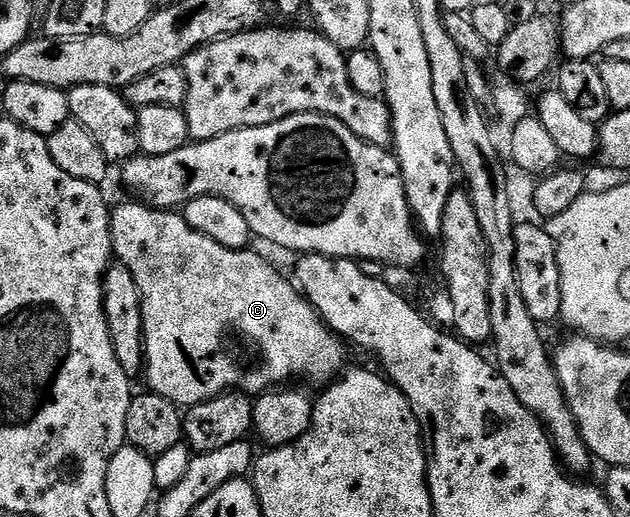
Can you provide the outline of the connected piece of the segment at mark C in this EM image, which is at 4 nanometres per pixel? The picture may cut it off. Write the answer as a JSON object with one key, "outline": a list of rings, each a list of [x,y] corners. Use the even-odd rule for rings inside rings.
{"outline":[[[147,203],[124,204],[112,212],[112,250],[115,259],[134,274],[134,282],[138,282],[138,290],[142,298],[142,326],[144,327],[144,370],[148,376],[147,387],[157,396],[174,402],[181,409],[187,410],[195,404],[201,404],[215,396],[225,395],[229,390],[240,394],[263,394],[269,390],[279,389],[287,380],[309,380],[312,384],[327,385],[341,375],[344,364],[344,348],[346,344],[337,336],[317,314],[310,303],[291,279],[288,280],[268,260],[263,260],[253,250],[230,250],[226,246],[218,246],[214,238],[206,238],[206,234],[198,234],[184,221],[183,215],[172,210],[153,210]]]}

